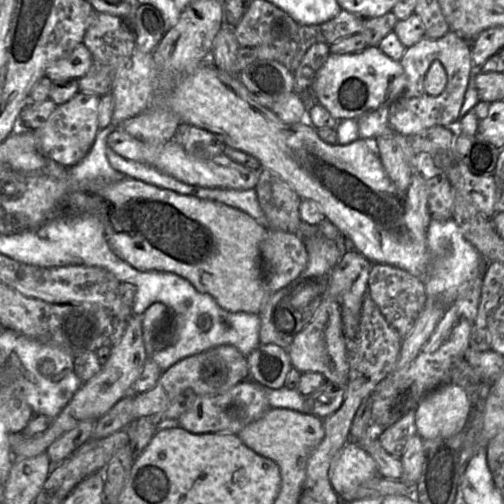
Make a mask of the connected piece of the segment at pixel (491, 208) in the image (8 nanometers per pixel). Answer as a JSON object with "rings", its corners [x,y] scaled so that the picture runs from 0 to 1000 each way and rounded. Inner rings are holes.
{"rings":[[[891,62],[869,77],[853,77],[839,71],[827,85],[808,93],[792,119],[802,137],[804,173],[800,183],[772,208],[772,250],[788,266],[786,282],[796,290],[802,310],[817,337],[817,343],[833,345],[851,371],[849,413],[855,435],[899,435],[899,407],[907,391],[931,391],[946,415],[966,435],[984,423],[984,365],[980,347],[938,345],[913,310],[903,300],[903,266],[895,258],[897,242],[911,234],[913,216],[921,202],[923,183],[937,139],[937,103],[933,85],[909,71],[901,62]],[[871,121],[885,143],[887,161],[883,175],[869,188],[853,188],[841,177],[843,149],[859,123]]]}

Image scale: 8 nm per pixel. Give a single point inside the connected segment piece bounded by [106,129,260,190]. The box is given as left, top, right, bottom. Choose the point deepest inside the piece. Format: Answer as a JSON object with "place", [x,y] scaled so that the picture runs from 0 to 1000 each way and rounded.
{"place":[433,341]}

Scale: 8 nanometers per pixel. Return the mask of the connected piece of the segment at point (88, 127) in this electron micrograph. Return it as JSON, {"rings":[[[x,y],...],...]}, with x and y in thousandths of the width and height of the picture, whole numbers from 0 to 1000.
{"rings":[[[157,183],[129,206],[115,208],[81,256],[63,258],[85,308],[133,333],[159,321],[175,306],[196,260],[196,202],[198,190],[187,185]]]}

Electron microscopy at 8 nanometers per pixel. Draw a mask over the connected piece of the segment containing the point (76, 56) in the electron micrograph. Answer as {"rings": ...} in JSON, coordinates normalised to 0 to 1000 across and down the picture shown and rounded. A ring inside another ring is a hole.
{"rings":[[[163,85],[151,91],[139,109],[101,127],[89,151],[101,161],[155,159],[173,147],[181,129],[181,107]]]}

